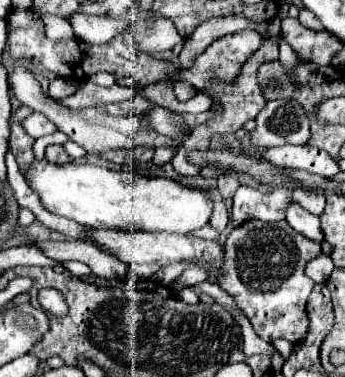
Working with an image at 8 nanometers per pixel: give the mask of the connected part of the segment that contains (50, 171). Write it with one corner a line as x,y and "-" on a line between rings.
46,159
34,161
24,177
48,211
64,215
90,229
190,235
208,225
214,207
214,197
206,189
182,185
168,177
144,177
86,163
54,165

